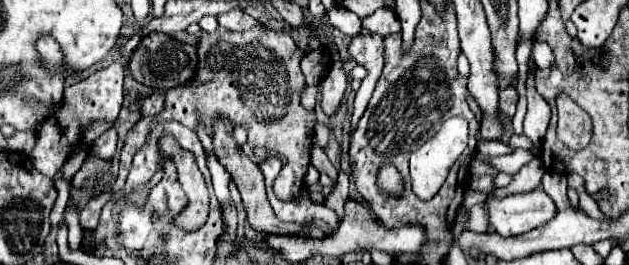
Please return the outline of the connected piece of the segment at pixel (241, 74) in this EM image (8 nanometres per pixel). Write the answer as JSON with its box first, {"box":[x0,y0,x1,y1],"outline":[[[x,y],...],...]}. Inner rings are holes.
{"box":[114,28,316,200],"outline":[[[218,28],[212,34],[204,34],[198,44],[198,66],[192,80],[184,86],[170,88],[166,92],[166,112],[158,118],[142,118],[126,136],[126,144],[120,152],[120,172],[114,184],[118,192],[132,166],[134,154],[146,144],[152,124],[156,122],[180,122],[192,130],[202,122],[208,136],[214,136],[214,126],[218,118],[232,122],[232,128],[248,128],[248,144],[252,148],[264,148],[284,160],[284,168],[278,176],[278,198],[288,200],[294,192],[304,186],[304,174],[310,164],[310,150],[314,144],[314,124],[316,112],[300,104],[300,94],[306,88],[304,74],[300,70],[300,60],[304,52],[296,46],[288,32],[272,30],[246,30],[228,32]]]}

